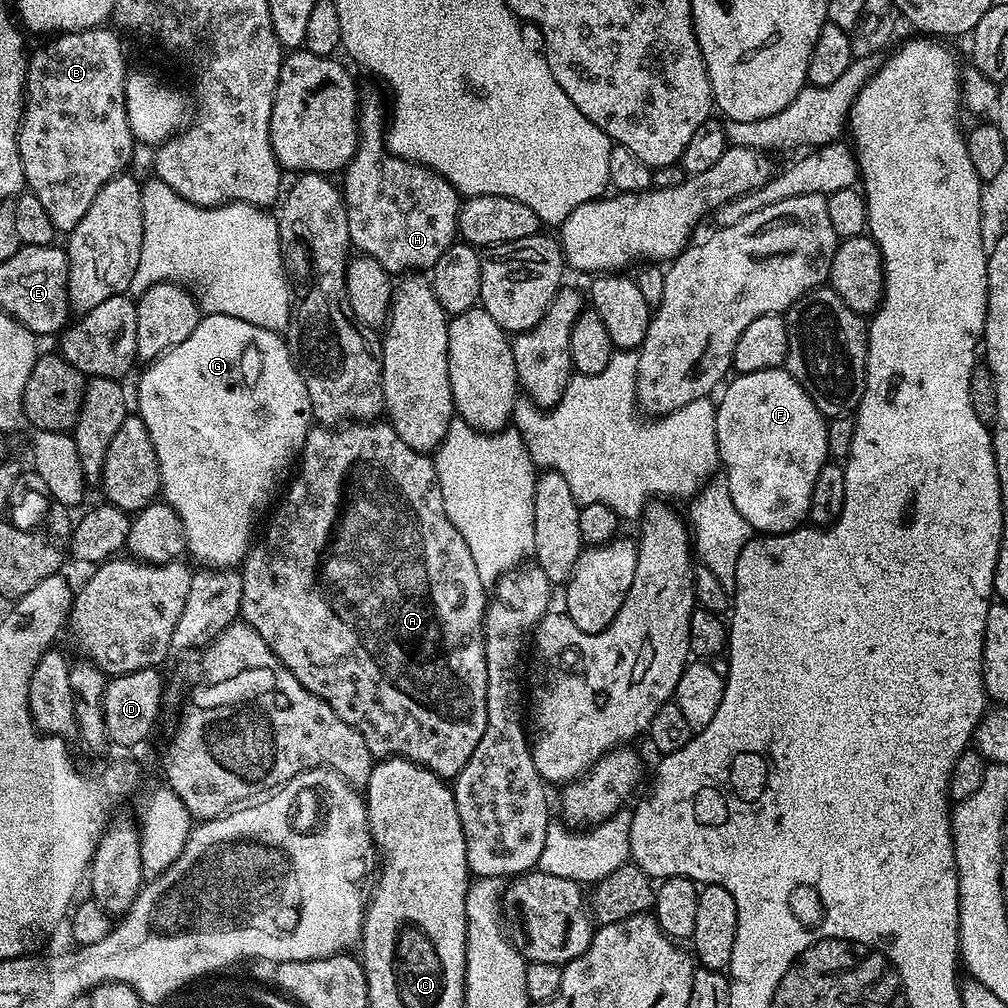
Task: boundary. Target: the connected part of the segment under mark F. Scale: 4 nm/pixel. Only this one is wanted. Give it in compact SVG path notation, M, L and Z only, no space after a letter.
M783 367L758 370L757 372L741 372L733 375L727 381L727 384L723 391L719 393L719 396L721 395L720 400L718 399L716 404L716 441L720 451L722 474L730 482L730 498L734 498L734 507L738 509L738 514L742 514L742 518L746 518L746 522L757 533L775 534L777 532L793 532L793 530L801 527L808 520L810 494L814 494L814 481L818 478L818 470L822 470L822 466L829 463L830 460L828 447L826 446L829 421L818 410L818 406L814 406L810 394L806 394L804 387Z

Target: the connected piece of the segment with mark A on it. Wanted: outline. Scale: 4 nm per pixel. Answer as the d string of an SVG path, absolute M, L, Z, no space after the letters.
M348 422L343 426L313 426L309 428L304 447L300 450L298 467L295 472L296 481L289 486L284 501L282 501L282 496L279 503L275 505L274 511L271 513L271 516L273 515L272 521L269 522L264 537L261 540L259 537L253 543L248 555L242 561L242 571L240 572L242 602L240 603L239 619L250 625L258 634L262 634L266 646L270 646L270 650L276 655L278 663L286 666L290 670L290 674L294 674L294 678L298 678L298 682L302 682L302 686L306 686L306 690L310 690L310 694L322 698L334 710L334 714L338 714L338 718L342 718L342 722L346 722L346 726L354 726L354 730L358 730L358 734L362 734L362 738L366 738L366 746L374 758L404 756L407 760L412 760L414 763L428 768L445 782L455 781L456 775L464 769L466 762L470 762L470 754L474 754L474 746L478 746L482 733L486 731L486 650L484 649L486 586L482 582L482 578L478 578L474 558L470 555L470 546L466 546L466 540L462 538L462 534L458 534L454 522L450 522L450 518L446 514L446 506L442 502L442 490L438 482L433 457L423 452L416 452L410 446L406 446L406 442L402 442L402 438L398 438L398 434L392 429L392 425L387 422Z

